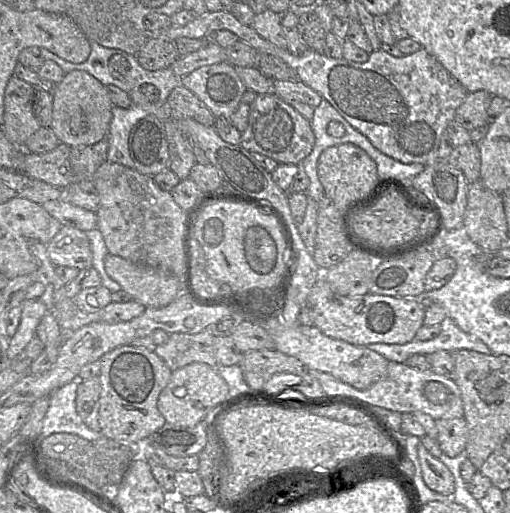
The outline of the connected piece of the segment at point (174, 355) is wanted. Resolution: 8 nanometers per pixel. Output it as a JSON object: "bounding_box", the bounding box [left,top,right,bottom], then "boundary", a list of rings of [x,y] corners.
{"bounding_box":[154,331,217,371],"boundary":[[[206,331],[195,334],[172,333],[165,343],[156,346],[154,352],[171,371],[191,363],[206,363],[217,367],[215,338]]]}

